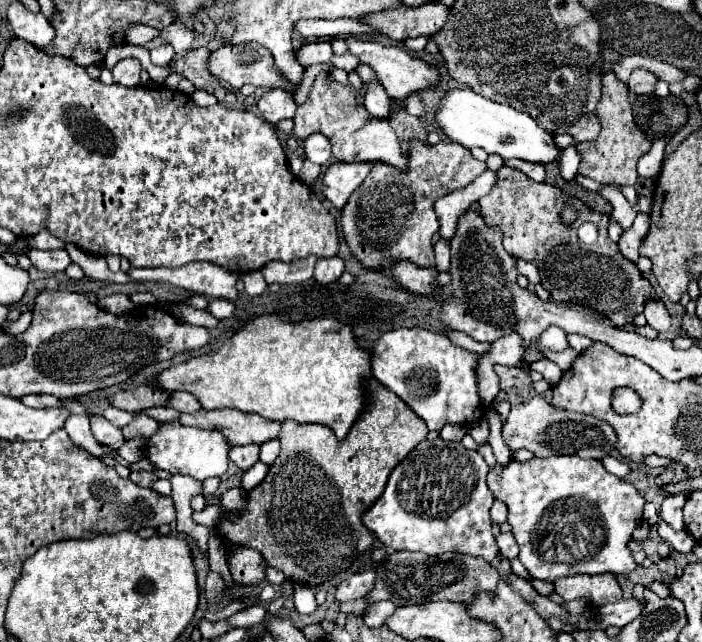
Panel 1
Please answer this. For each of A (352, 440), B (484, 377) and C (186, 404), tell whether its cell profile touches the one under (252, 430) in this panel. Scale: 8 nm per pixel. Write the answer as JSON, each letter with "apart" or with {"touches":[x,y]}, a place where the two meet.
{"A":{"touches":[280,430]},"B":"apart","C":{"touches":[192,412]}}

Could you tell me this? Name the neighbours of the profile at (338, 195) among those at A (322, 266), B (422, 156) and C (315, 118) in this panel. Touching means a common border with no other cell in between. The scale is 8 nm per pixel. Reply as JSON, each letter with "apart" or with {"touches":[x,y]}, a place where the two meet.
{"A":"apart","B":{"touches":[358,187]},"C":{"touches":[356,162]}}

